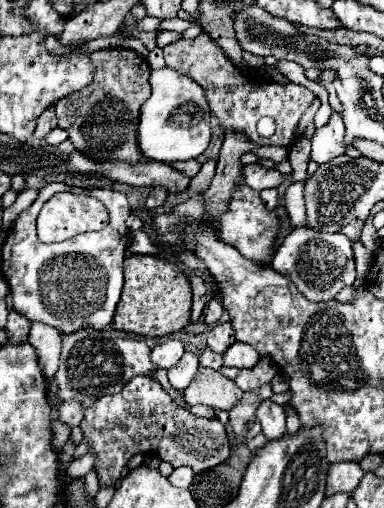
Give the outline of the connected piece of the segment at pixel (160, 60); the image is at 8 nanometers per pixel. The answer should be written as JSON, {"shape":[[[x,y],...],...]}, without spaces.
{"shape":[[[155,48],[154,50],[150,51],[147,56],[147,61],[151,69],[161,69],[166,67],[164,54],[160,48]]]}

